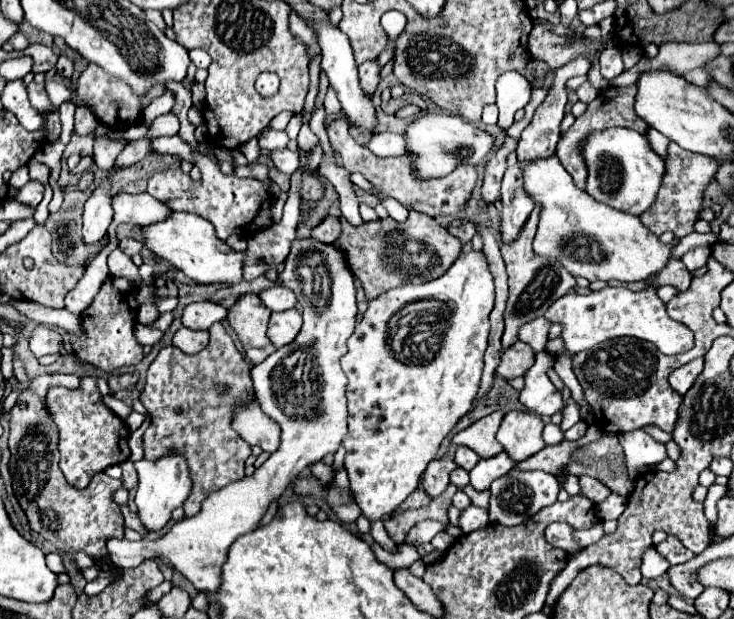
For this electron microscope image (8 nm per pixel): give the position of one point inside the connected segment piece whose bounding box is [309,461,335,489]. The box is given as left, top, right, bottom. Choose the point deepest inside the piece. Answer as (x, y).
(325, 474)

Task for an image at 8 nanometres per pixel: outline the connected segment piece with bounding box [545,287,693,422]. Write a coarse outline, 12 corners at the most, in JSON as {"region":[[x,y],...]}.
{"region":[[657,287],[567,293],[545,317],[563,323],[555,373],[592,416],[569,355],[613,337],[651,341],[665,355],[693,347]]}

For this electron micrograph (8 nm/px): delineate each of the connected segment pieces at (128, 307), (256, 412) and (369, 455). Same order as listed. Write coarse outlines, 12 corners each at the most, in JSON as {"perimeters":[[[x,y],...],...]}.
{"perimeters":[[[107,277],[73,353],[111,373],[137,365],[137,287]],[[253,401],[235,411],[233,429],[249,445],[273,453],[279,425]],[[461,253],[369,301],[341,357],[369,521],[479,391],[493,277]]]}

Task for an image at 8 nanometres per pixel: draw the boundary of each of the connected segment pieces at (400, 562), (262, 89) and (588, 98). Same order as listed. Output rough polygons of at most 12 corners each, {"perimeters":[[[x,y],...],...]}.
{"perimeters":[[[371,543],[379,561],[391,569],[409,567],[419,559],[413,545],[401,543],[397,553]],[[259,75],[257,91],[273,97],[279,91],[279,77]],[[585,81],[575,93],[579,101],[591,103],[597,97],[589,81]]]}

